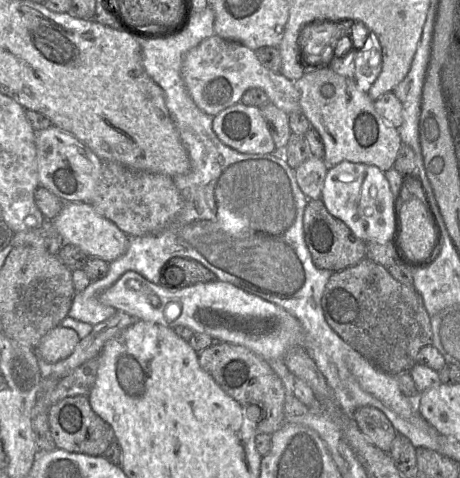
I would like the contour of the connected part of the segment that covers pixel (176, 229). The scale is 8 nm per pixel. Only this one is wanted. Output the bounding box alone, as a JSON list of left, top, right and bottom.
[69,6,440,452]

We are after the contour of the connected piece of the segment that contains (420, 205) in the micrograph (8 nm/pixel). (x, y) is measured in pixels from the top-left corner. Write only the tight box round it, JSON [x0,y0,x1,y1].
[399,199,440,259]

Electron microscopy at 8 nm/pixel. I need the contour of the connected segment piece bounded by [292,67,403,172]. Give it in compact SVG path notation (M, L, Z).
M322 67L292 82L299 92L300 111L322 138L326 164L335 166L348 161L373 165L382 172L393 168L403 145L398 129L381 117L374 107L374 101L359 90L354 79L339 75L330 67Z

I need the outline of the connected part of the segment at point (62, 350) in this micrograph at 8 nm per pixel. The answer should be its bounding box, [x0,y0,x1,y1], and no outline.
[35,326,80,363]

